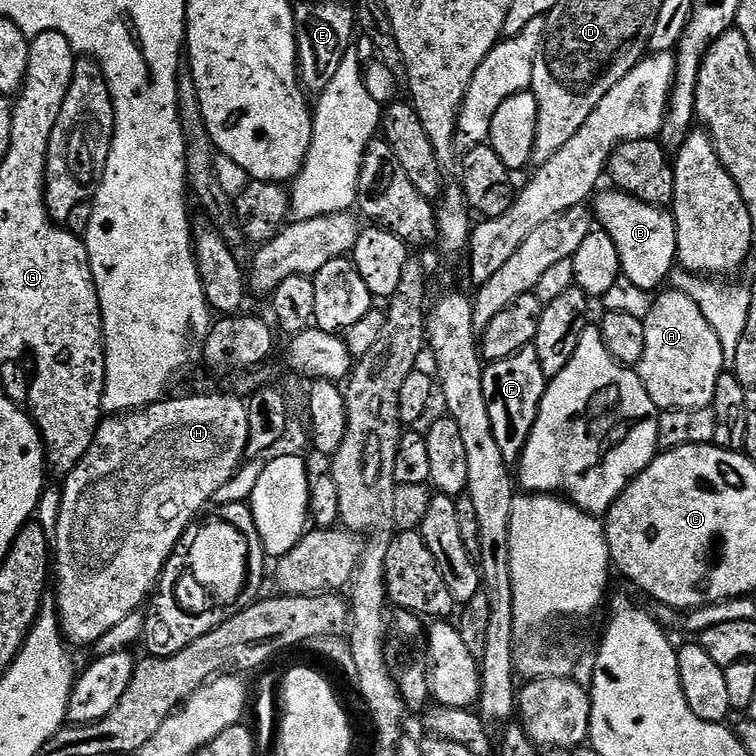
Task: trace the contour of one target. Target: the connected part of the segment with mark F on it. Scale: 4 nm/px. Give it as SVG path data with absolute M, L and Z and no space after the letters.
M535 347L518 350L518 354L510 354L510 358L493 360L484 369L482 390L486 394L486 410L490 410L490 426L494 426L498 450L502 450L502 458L506 458L510 466L519 461L530 430L534 430L545 387L546 377L542 374L542 366L538 366Z

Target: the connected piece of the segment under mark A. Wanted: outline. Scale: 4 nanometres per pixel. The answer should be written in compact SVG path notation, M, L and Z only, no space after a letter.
M667 291L653 299L652 308L643 319L646 350L642 350L638 365L642 386L646 386L646 394L660 410L710 408L718 378L726 371L722 342L718 342L718 334L714 334L702 310L686 293Z

